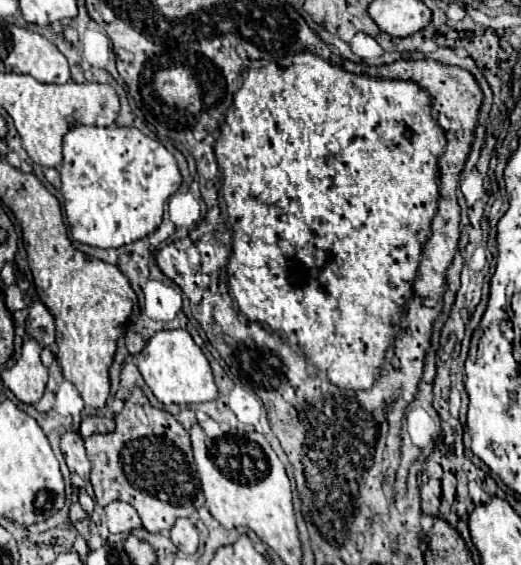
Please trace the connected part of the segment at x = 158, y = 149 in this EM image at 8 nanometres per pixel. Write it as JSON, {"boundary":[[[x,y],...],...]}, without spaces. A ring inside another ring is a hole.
{"boundary":[[[76,125],[64,135],[62,163],[58,167],[62,181],[64,211],[72,231],[72,237],[82,245],[116,249],[130,245],[158,229],[164,215],[164,205],[170,195],[174,195],[182,183],[180,171],[176,167],[174,155],[156,139],[150,139],[136,127],[88,127]]]}

